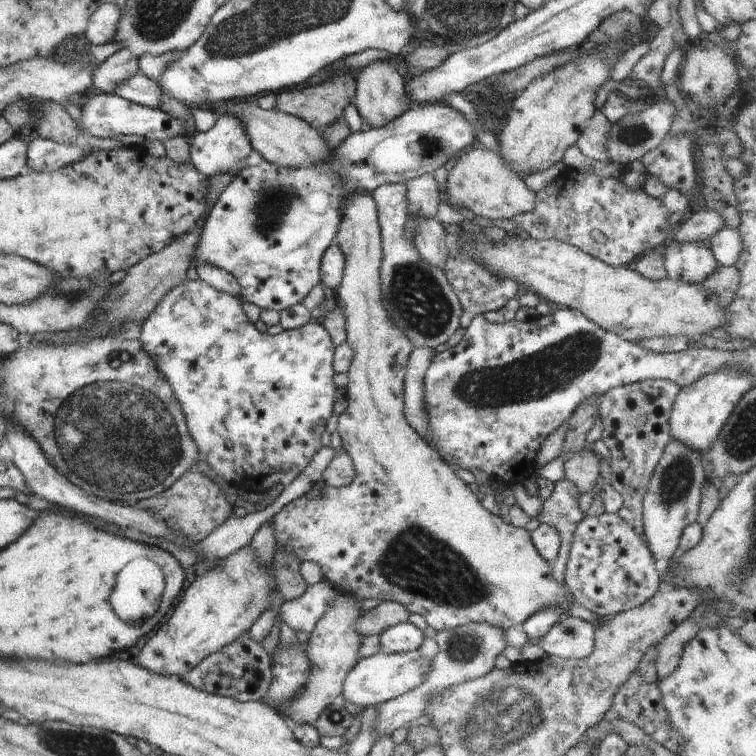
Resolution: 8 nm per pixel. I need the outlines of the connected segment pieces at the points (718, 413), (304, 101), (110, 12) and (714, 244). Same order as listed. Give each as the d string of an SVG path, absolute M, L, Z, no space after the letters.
M734 366L716 370L714 374L708 374L690 386L681 387L670 412L671 438L700 454L708 452L740 398L754 386L754 376Z
M341 70L334 72L326 82L317 88L312 89L310 86L306 86L306 88L288 89L283 90L280 94L277 93L276 108L286 114L301 118L310 126L320 130L334 124L344 114L346 106L354 101L355 90L355 72Z
M102 1L90 17L90 24L84 35L85 42L95 46L113 42L120 18L122 18L121 10L116 3Z
M722 228L706 242L717 262L725 267L734 267L742 250L742 238L737 229Z

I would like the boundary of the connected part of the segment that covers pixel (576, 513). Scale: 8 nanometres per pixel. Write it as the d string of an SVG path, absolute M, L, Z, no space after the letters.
M564 478L555 484L550 498L544 500L540 514L535 517L540 523L548 524L556 528L556 532L560 532L562 544L556 560L552 563L552 576L558 584L564 582L565 566L568 562L574 530L586 516L580 510L580 495L576 486L568 478Z

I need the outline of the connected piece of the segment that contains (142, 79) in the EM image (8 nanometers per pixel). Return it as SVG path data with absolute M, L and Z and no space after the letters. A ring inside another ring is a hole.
M138 71L134 76L118 82L114 88L114 94L128 102L150 108L159 108L160 96L163 92L159 83L148 78L142 71Z

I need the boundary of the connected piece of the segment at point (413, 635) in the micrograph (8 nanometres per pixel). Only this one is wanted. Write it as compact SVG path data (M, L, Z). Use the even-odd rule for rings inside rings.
M407 621L386 628L378 638L380 653L402 653L416 650L424 642L425 636L422 629Z

